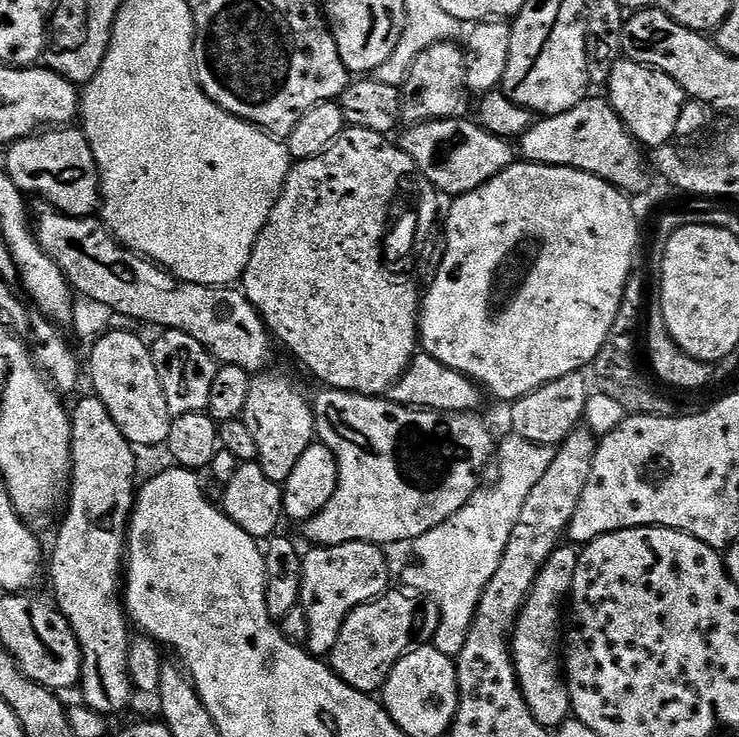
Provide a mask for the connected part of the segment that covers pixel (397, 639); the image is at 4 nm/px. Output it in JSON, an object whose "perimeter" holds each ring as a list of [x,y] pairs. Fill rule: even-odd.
{"perimeter":[[[389,590],[377,600],[367,600],[365,604],[351,612],[342,626],[340,637],[330,657],[330,667],[333,672],[340,675],[342,682],[354,686],[354,690],[369,694],[379,693],[387,682],[388,675],[394,670],[394,666],[413,647],[412,631],[416,628],[416,604],[407,591],[399,591]]]}

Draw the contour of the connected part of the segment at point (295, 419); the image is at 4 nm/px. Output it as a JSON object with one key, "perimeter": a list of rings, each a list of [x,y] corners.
{"perimeter":[[[260,374],[253,379],[242,419],[250,426],[250,434],[254,434],[258,446],[256,460],[266,478],[283,485],[294,471],[298,458],[302,458],[306,446],[317,439],[316,415],[312,413],[309,397],[304,397],[286,377],[268,375]]]}

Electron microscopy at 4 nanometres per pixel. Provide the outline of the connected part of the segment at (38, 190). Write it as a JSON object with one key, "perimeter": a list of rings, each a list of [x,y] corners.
{"perimeter":[[[52,126],[7,145],[6,171],[25,194],[40,196],[43,203],[51,204],[65,216],[90,216],[100,207],[100,175],[94,154],[83,131],[76,126]]]}

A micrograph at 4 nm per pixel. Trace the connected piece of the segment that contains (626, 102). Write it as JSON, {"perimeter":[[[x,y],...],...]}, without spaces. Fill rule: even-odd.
{"perimeter":[[[622,58],[614,62],[614,70],[610,70],[606,91],[608,103],[612,105],[618,118],[622,118],[637,144],[651,150],[663,144],[671,144],[677,139],[678,117],[686,97],[682,86],[678,86],[678,82],[670,78],[670,74],[662,74],[656,68],[648,68],[644,64]]]}

